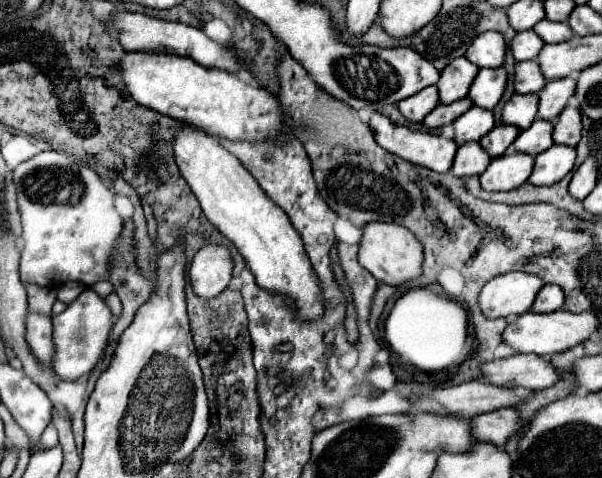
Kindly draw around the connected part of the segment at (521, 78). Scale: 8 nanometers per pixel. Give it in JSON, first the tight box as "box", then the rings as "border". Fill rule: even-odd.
{"box":[514,60,546,94],"border":[[[534,60],[516,62],[516,66],[514,66],[514,90],[518,94],[540,92],[544,84],[546,84],[546,80],[542,76],[538,62],[534,62]]]}

